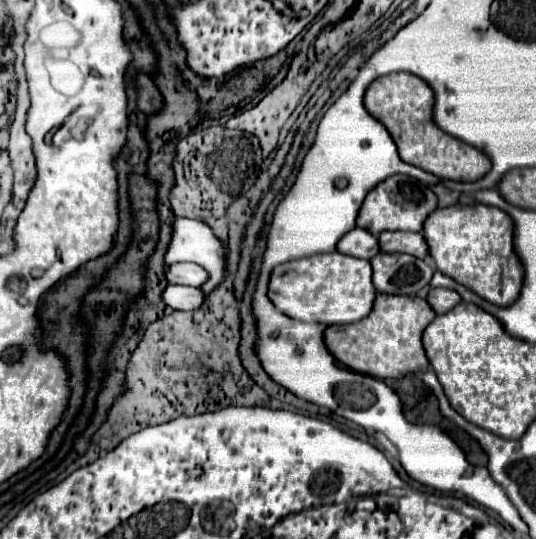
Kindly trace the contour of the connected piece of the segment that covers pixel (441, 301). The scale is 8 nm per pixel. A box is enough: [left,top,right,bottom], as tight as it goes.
[426,287,460,315]

